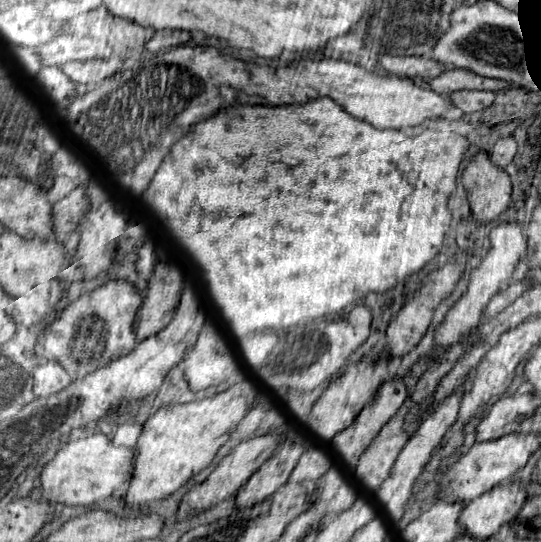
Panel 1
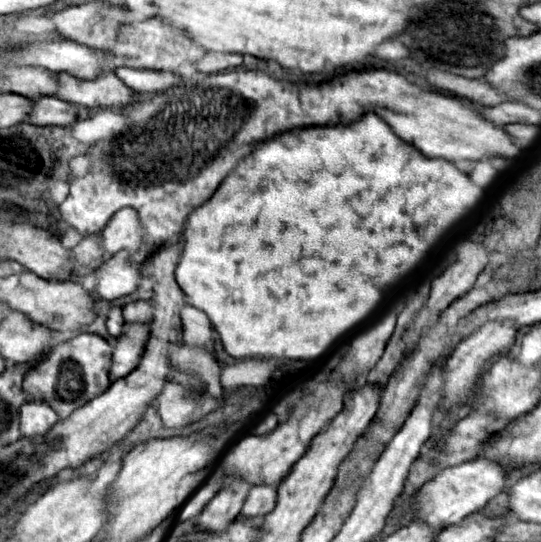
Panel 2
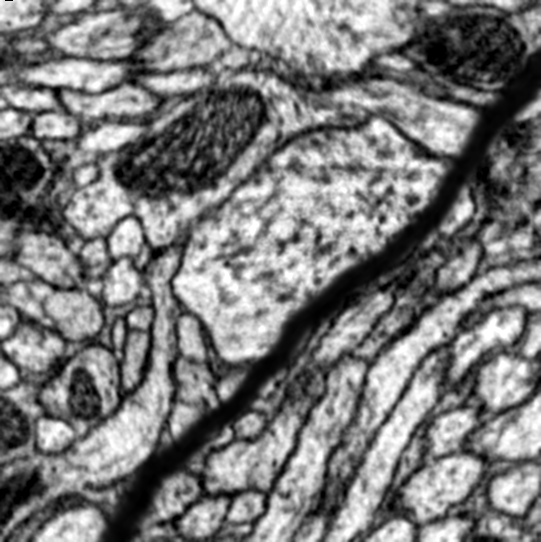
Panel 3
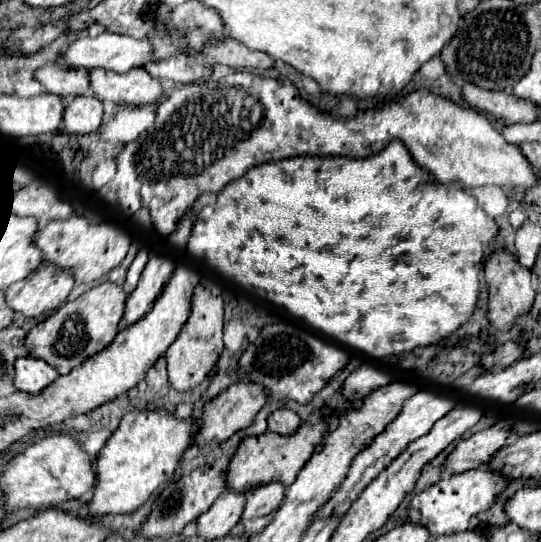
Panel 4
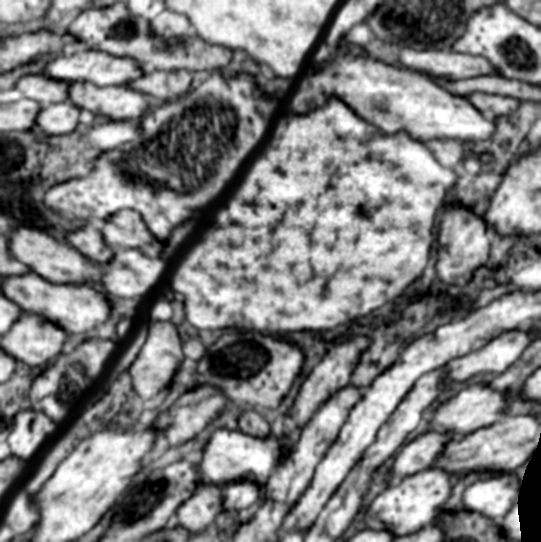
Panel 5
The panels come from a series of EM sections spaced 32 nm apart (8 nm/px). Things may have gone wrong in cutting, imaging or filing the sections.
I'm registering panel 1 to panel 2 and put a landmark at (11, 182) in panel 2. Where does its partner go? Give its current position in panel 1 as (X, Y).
(4, 134)

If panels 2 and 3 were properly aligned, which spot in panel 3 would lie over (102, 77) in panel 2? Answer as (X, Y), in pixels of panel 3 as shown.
(110, 88)

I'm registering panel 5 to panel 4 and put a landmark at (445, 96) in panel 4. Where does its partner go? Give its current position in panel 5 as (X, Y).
(375, 60)

